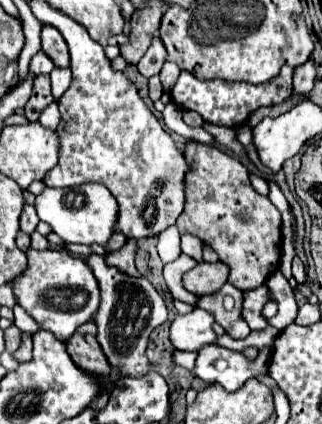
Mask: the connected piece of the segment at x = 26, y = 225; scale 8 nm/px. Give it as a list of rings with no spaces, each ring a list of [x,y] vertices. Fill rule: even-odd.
[[[24,206],[22,210],[22,216],[20,216],[20,230],[26,232],[26,234],[32,234],[38,226],[38,214],[34,210],[34,206]]]

